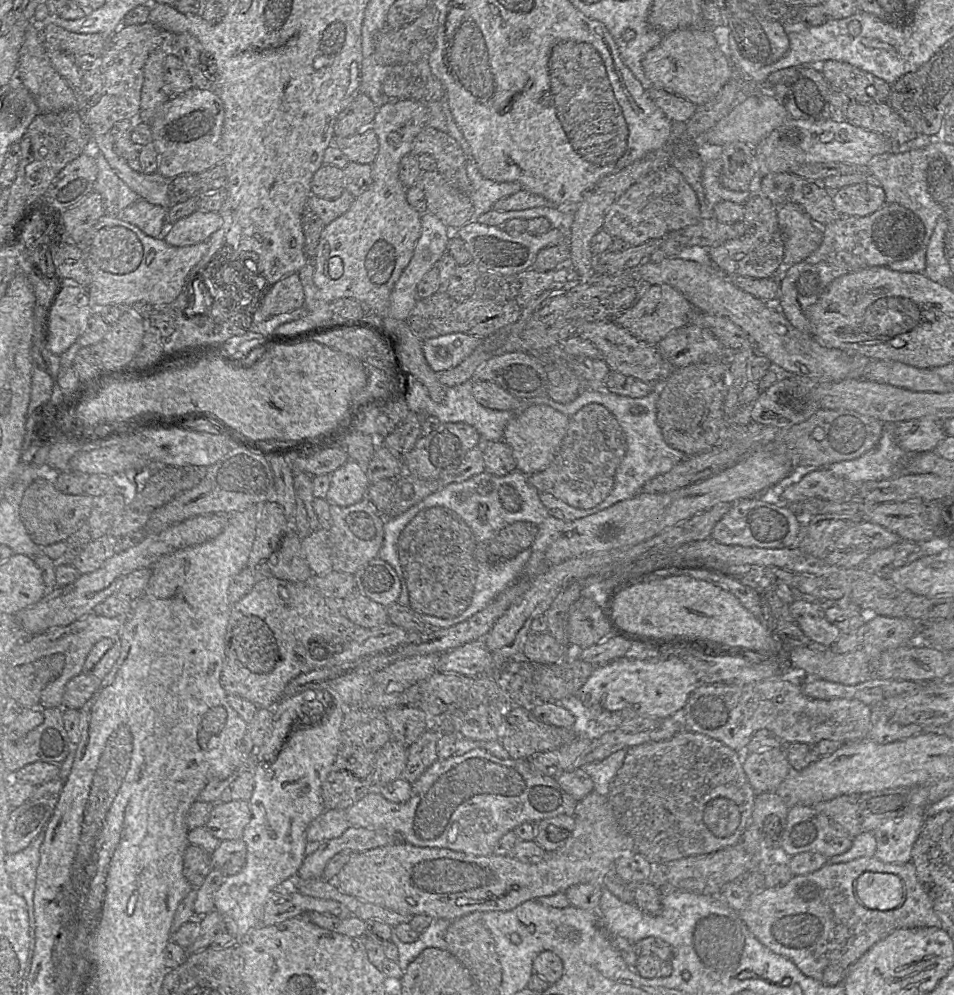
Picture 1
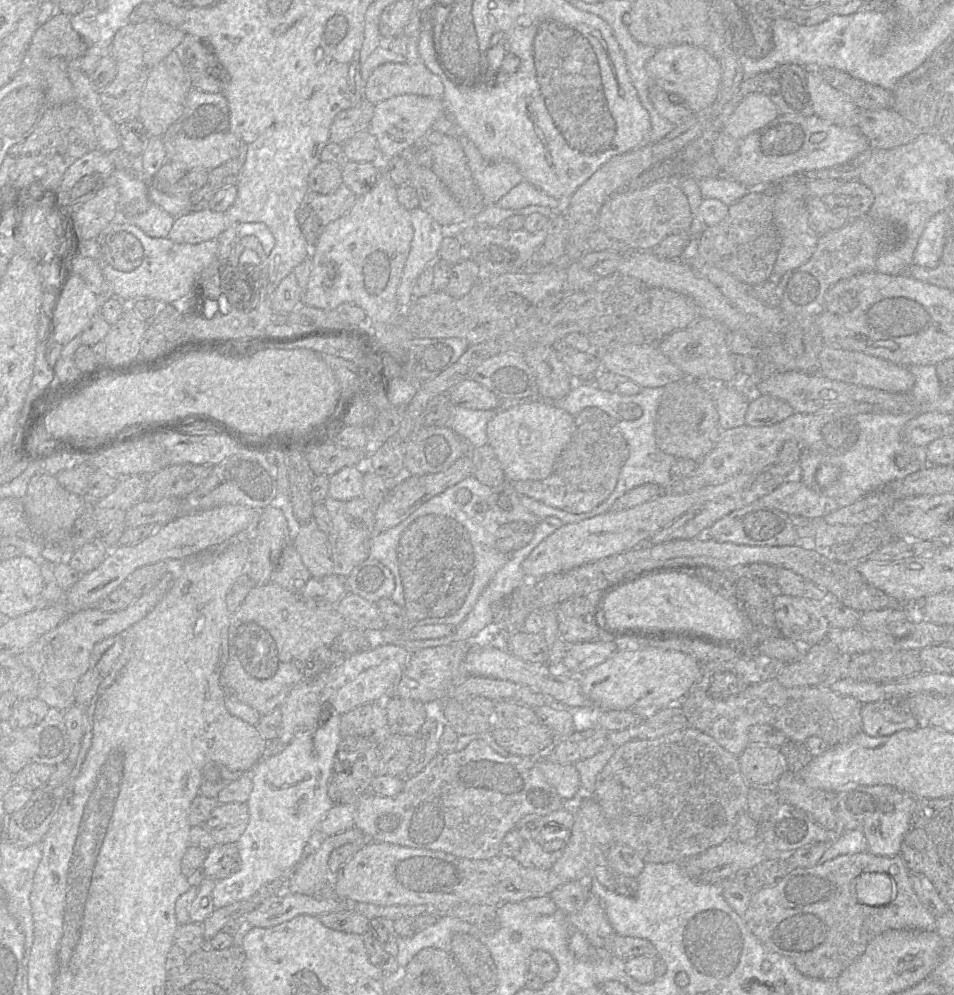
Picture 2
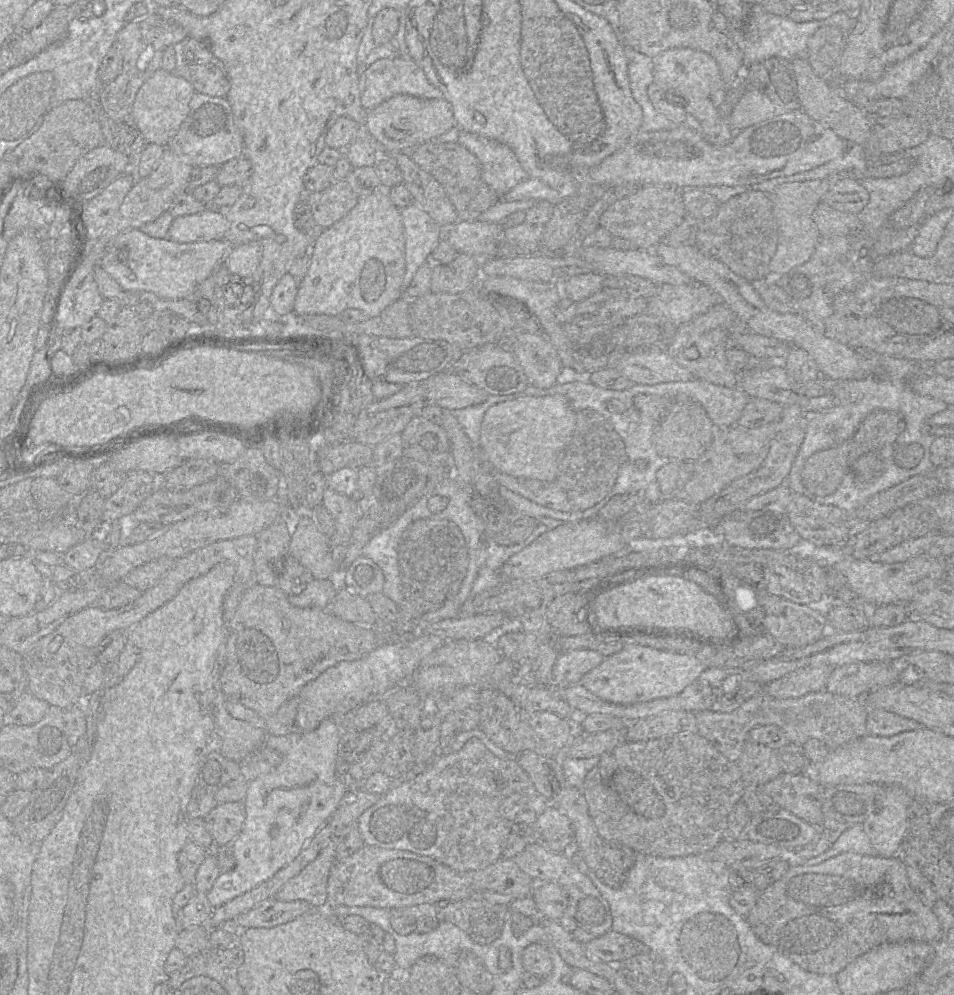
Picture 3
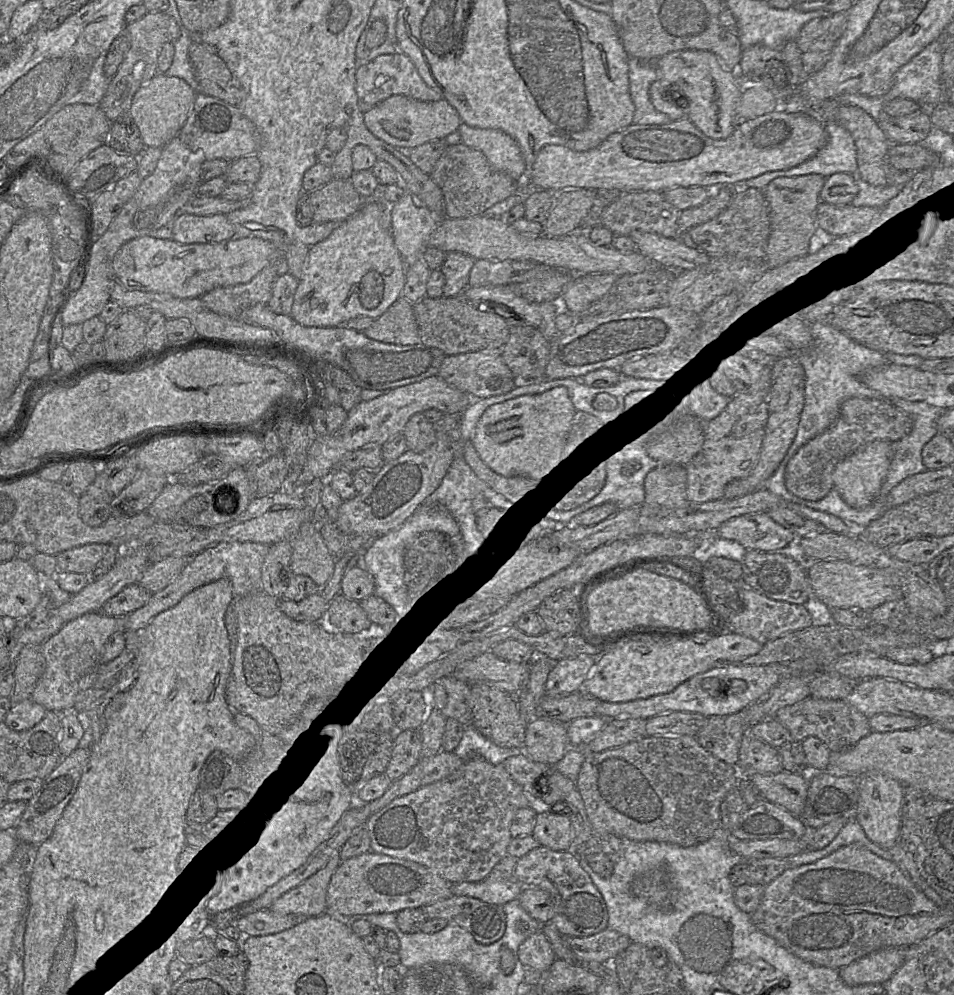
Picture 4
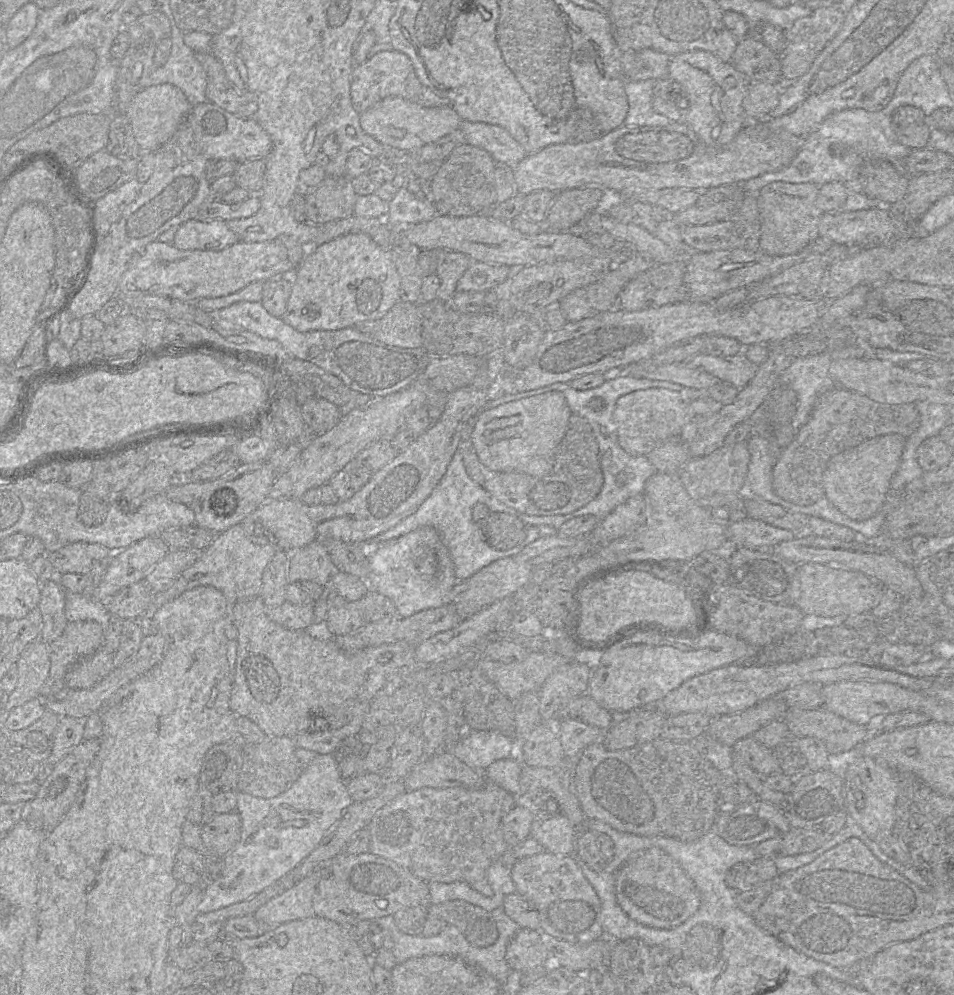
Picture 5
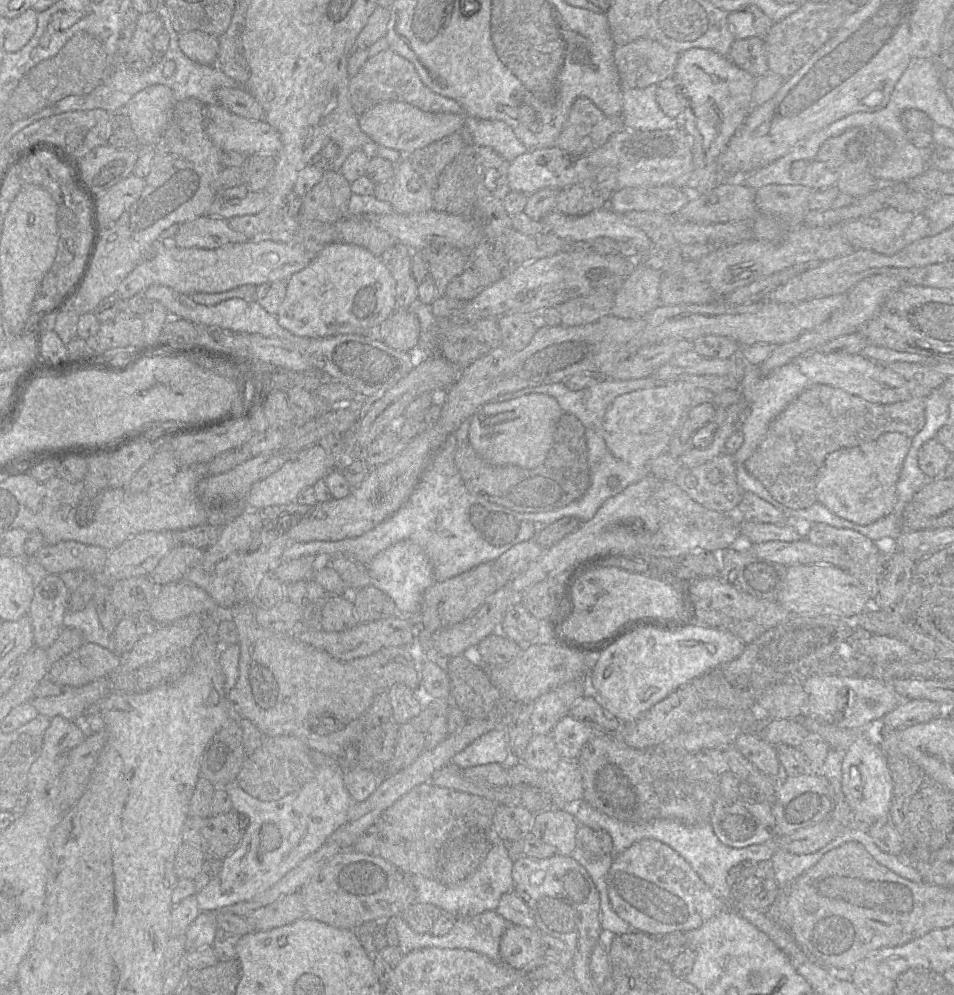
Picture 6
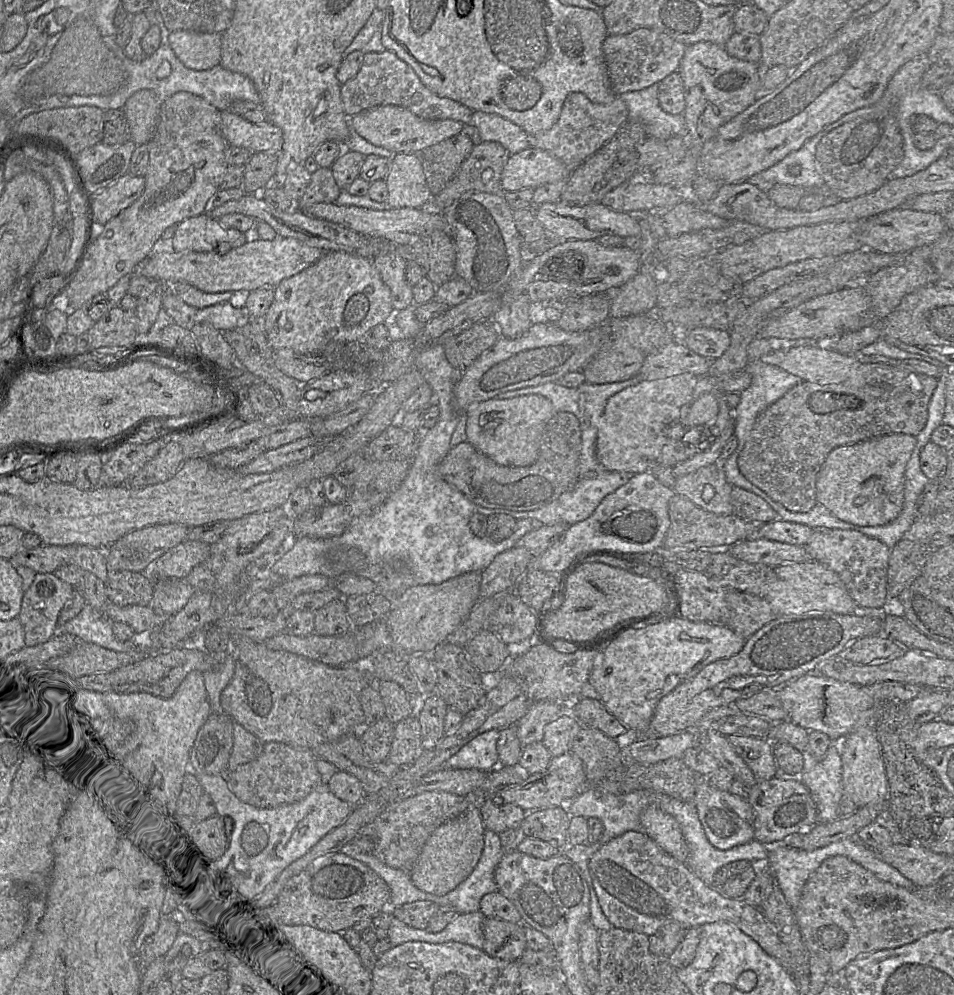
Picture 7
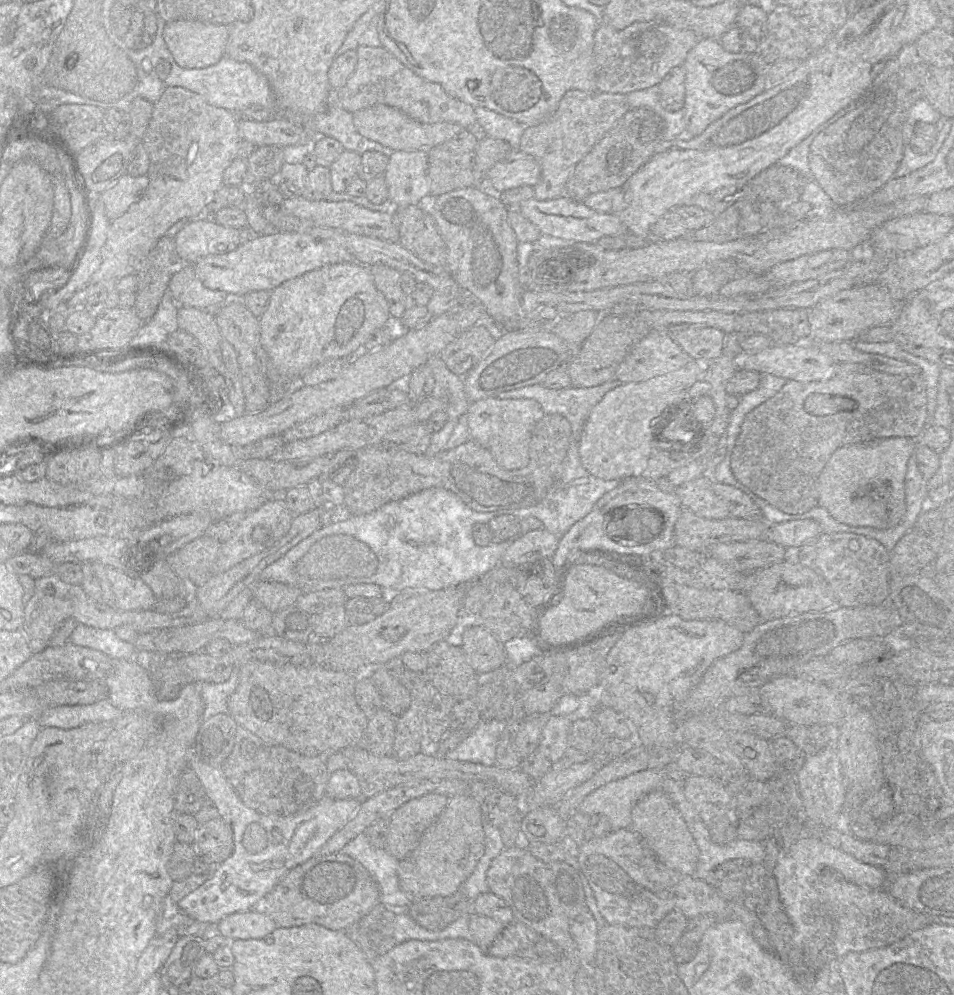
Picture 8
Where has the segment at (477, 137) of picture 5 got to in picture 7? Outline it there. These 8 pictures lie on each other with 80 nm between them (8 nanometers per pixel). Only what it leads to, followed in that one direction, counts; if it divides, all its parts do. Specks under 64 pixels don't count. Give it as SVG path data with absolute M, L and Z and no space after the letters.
M473 111L470 124L478 129L481 141L498 142L510 155L530 147L530 136L521 127L498 114Z

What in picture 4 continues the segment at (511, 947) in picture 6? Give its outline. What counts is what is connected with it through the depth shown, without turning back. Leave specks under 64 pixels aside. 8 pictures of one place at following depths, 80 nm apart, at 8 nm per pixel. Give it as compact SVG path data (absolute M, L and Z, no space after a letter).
M542 932L528 936L518 948L518 958L526 969L548 971L556 955L551 943Z

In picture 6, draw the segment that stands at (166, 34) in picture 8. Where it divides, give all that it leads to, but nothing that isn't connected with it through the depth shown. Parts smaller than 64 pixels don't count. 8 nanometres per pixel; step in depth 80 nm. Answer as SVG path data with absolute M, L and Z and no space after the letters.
M189 31L179 35L179 47L192 61L210 65L218 57L218 37L201 31Z

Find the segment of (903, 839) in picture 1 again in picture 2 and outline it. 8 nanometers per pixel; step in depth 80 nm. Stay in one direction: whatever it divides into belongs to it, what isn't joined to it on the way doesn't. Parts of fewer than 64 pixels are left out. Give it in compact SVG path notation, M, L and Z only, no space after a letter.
M904 793L903 799L894 808L885 813L877 813L862 826L863 833L868 842L868 851L876 856L893 857L901 852L902 841L909 829L912 813L917 805L915 796Z

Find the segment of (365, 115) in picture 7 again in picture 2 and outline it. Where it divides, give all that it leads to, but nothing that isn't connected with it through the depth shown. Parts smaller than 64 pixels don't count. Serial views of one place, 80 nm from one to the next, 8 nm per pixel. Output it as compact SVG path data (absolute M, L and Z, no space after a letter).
M415 94L394 96L374 105L374 113L368 131L378 141L381 162L384 159L411 151L416 142L428 131L432 130L433 123L446 112L447 108L443 98L432 98Z

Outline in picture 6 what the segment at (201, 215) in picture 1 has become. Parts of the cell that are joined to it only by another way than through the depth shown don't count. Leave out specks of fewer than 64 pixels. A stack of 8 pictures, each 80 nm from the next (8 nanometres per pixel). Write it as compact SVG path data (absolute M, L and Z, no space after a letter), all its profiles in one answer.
M207 214L180 224L173 245L178 248L218 249L246 240L246 236L233 230L227 220Z

